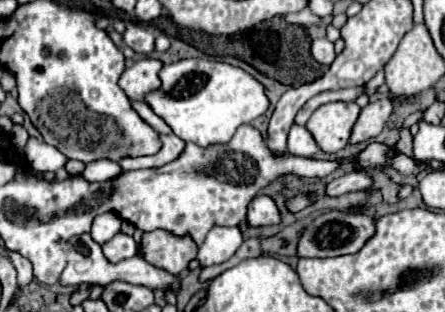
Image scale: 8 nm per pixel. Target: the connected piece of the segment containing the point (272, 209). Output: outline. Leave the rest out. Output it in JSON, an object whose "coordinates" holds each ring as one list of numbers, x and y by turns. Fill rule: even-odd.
{"coordinates":[[257,195,247,205,245,223,249,227,263,227,263,225,279,223,279,211,277,211,277,205,273,203,273,199,267,195]]}

